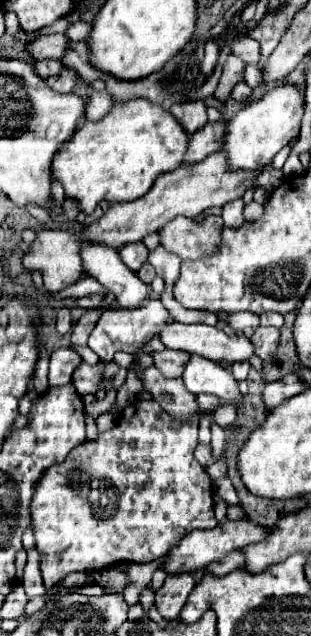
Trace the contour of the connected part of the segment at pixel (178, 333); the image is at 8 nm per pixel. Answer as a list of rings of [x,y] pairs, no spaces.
[[[172,321],[164,325],[164,329],[160,329],[158,335],[166,349],[198,353],[200,357],[206,357],[210,361],[226,359],[234,363],[234,361],[246,361],[248,357],[254,355],[254,345],[244,335],[240,333],[228,335],[204,323],[184,325]]]

